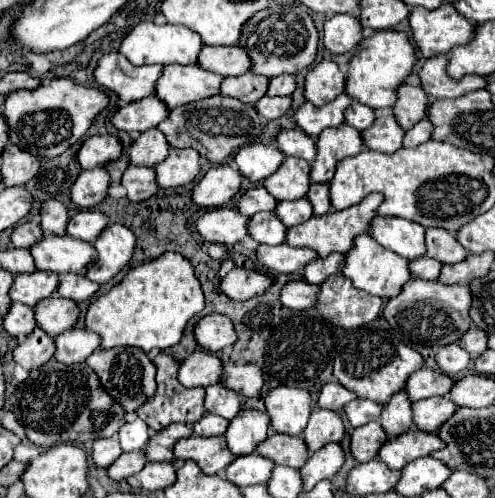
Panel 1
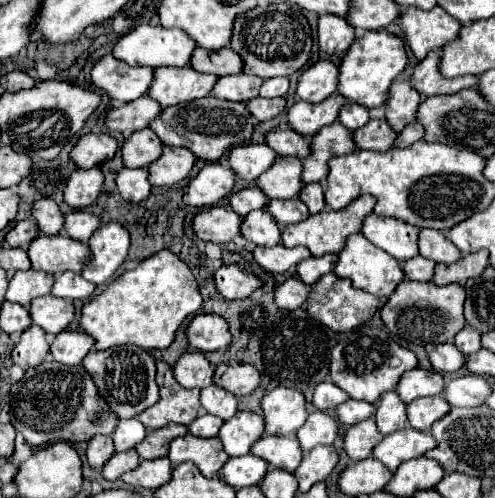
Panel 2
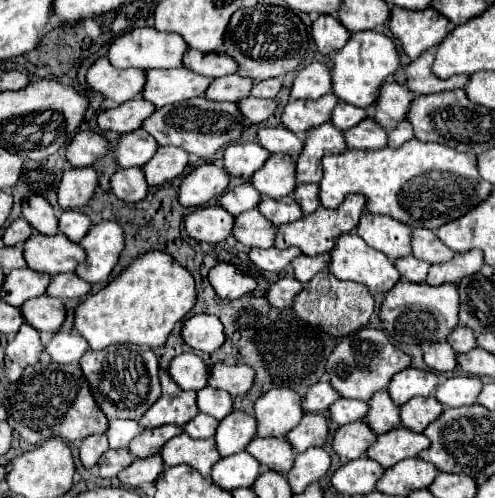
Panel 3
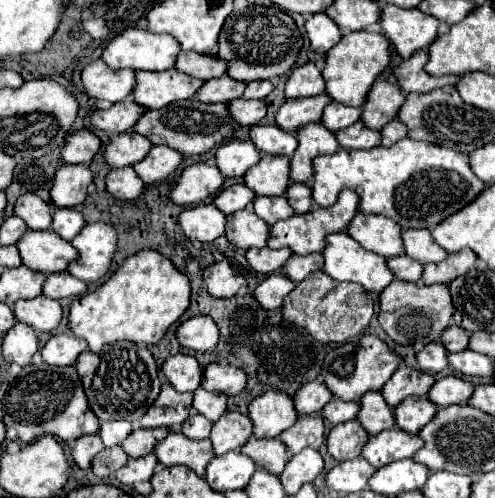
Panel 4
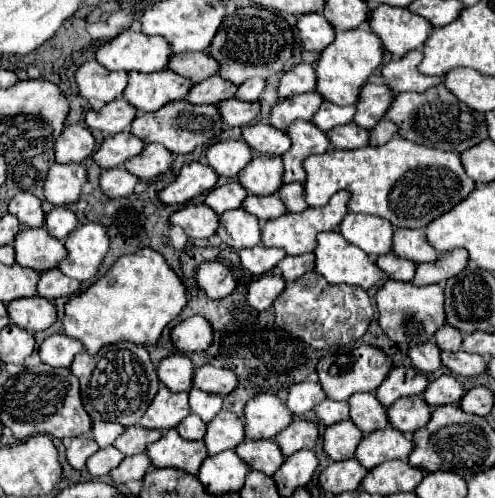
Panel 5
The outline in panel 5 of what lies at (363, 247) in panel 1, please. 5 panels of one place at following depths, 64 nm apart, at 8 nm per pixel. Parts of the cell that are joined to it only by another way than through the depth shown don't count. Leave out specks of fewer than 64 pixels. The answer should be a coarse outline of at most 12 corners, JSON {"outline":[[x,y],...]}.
{"outline":[[340,232],[318,234],[316,272],[330,284],[380,286],[386,274]]}

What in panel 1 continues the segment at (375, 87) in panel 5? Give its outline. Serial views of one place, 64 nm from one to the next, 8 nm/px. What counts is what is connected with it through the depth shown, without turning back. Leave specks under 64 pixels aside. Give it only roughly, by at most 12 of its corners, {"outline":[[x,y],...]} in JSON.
{"outline":[[400,86],[394,116],[408,130],[426,118],[422,86]]}

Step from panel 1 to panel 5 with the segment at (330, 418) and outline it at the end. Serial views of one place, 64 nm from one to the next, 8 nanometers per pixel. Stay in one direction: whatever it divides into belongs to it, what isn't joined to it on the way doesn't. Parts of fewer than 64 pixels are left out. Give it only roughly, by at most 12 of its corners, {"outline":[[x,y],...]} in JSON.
{"outline":[[294,420],[274,440],[288,458],[314,448],[318,422]]}

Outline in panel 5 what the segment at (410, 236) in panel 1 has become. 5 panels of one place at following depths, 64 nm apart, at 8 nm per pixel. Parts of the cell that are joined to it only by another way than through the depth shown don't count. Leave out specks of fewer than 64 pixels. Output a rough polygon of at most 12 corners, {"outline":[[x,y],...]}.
{"outline":[[348,214],[340,234],[370,252],[392,252],[394,228],[370,214]]}

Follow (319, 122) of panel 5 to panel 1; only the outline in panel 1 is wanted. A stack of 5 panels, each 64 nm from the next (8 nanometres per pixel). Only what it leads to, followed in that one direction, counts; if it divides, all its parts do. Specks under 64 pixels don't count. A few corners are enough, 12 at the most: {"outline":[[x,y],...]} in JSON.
{"outline":[[352,102],[346,122],[358,130],[374,124],[374,110]]}

